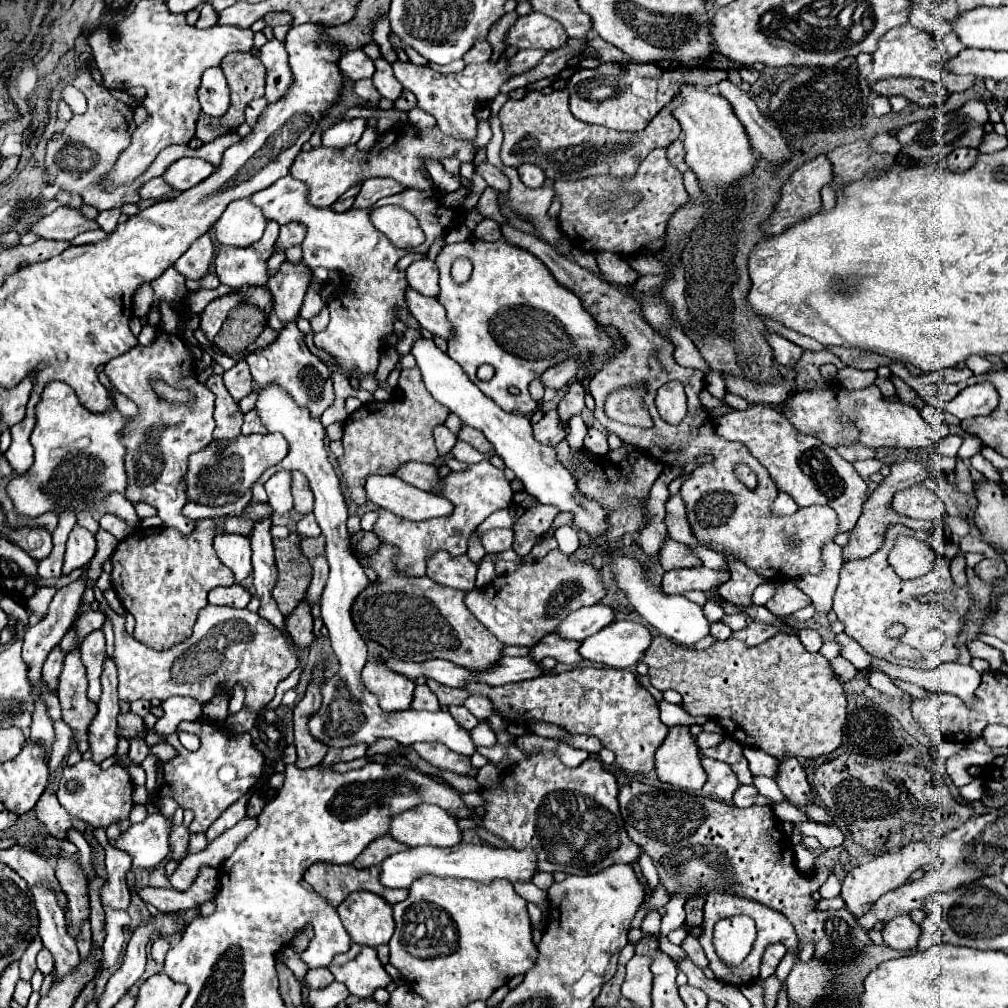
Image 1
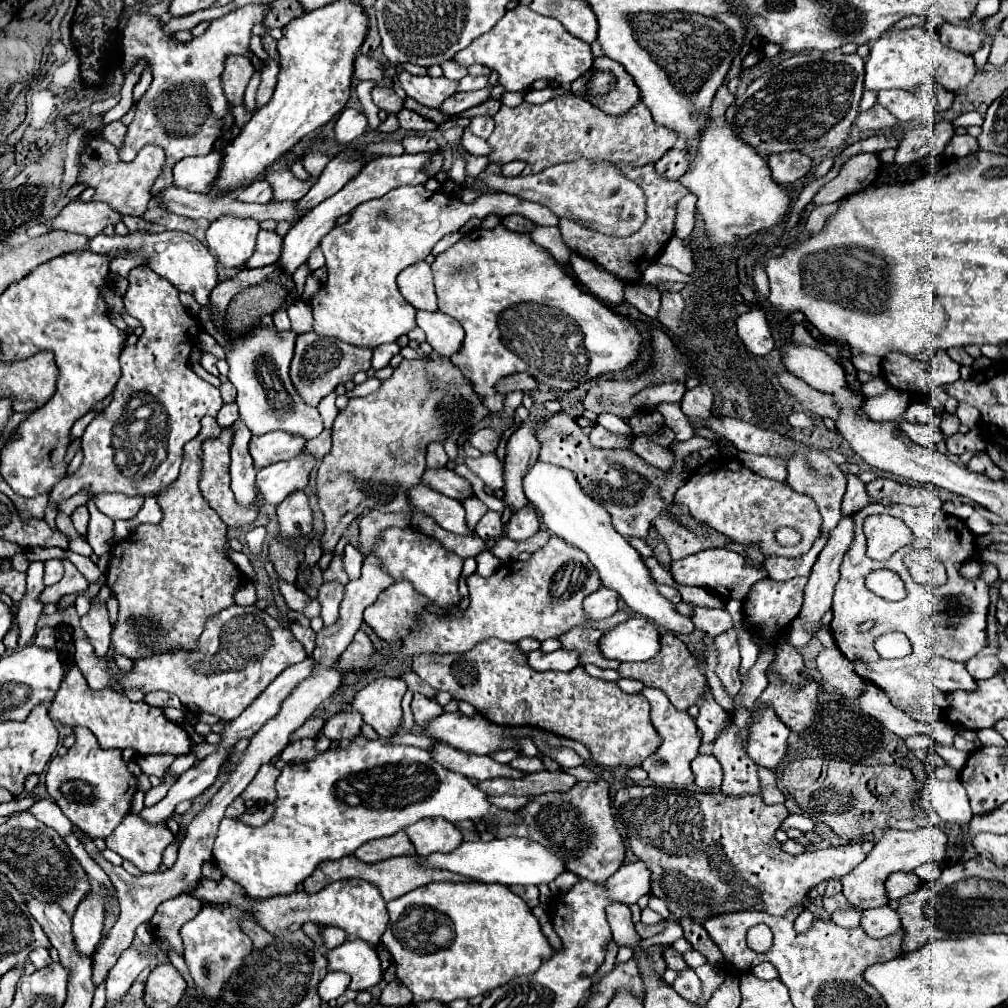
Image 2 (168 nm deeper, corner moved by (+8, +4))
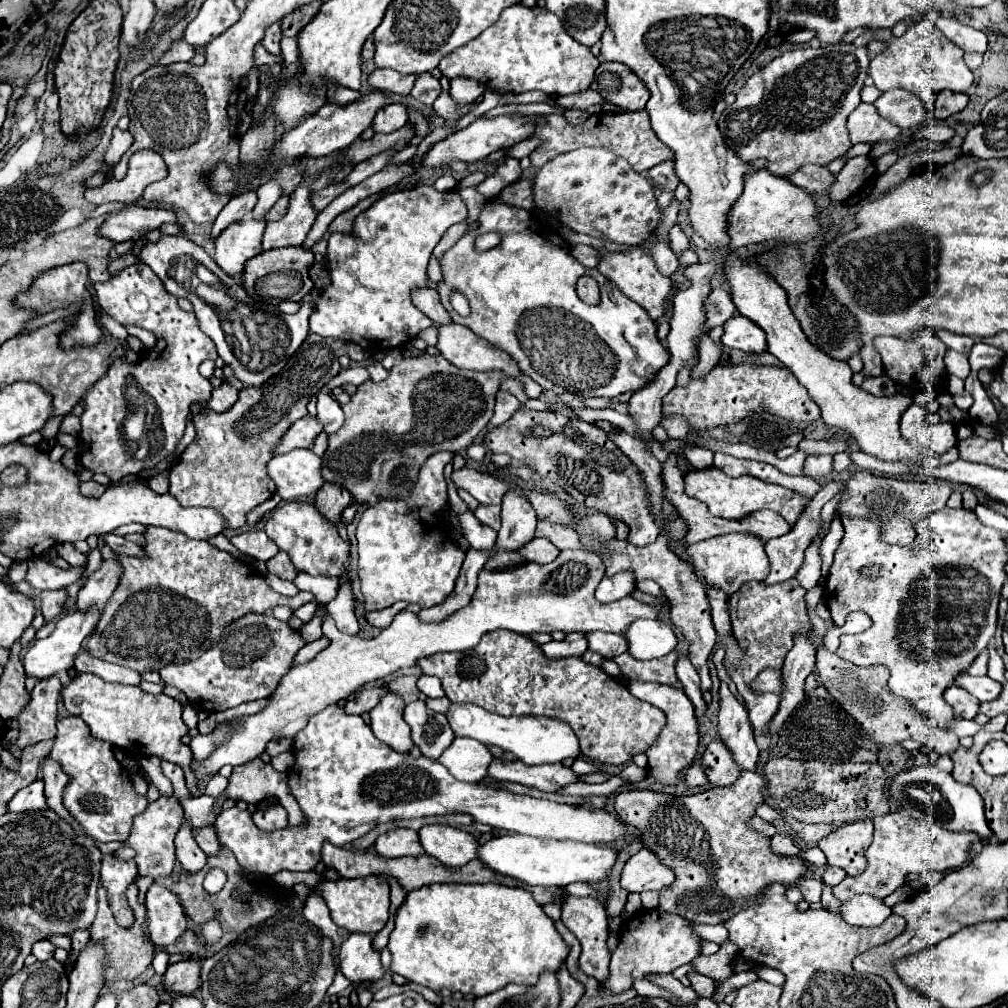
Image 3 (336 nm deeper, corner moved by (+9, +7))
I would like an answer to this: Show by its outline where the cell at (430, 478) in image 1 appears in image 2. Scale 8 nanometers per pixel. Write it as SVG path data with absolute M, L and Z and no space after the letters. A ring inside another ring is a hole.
M428 468L428 470L424 470L422 484L430 486L432 490L436 490L448 498L456 498L456 500L460 500L464 496L472 496L468 482L464 482L464 478L454 474L454 470L450 470L450 468L438 468L438 470Z

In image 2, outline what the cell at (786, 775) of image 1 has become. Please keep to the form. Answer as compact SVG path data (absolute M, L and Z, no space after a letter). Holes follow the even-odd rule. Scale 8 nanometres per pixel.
M772 708L762 710L756 722L750 722L750 740L746 746L754 764L776 772L786 756L790 730L772 714Z

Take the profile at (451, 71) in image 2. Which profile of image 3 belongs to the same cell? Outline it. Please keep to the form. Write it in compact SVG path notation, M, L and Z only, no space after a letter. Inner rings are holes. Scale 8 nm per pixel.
M451 79L451 97L465 105L465 103L471 103L475 101L479 95L483 95L485 91L485 85L473 81L473 79Z

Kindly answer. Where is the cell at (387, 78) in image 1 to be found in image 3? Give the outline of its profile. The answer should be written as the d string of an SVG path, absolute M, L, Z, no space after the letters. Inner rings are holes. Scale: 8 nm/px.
M395 103L393 107L385 107L383 111L379 111L375 115L373 131L375 133L393 133L393 131L401 129L407 123L407 119L409 119L409 115L407 115L405 105Z

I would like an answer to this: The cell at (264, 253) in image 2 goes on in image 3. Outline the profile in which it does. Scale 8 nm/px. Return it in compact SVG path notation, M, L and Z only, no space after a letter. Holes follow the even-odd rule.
M301 183L289 203L289 211L279 221L267 223L265 237L263 237L263 249L279 249L279 247L291 247L301 245L311 231L319 211L311 205L309 189L305 183Z

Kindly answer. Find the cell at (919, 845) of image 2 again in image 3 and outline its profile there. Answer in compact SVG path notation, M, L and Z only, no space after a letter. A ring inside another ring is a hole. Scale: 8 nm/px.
M903 811L875 817L873 841L865 849L865 859L867 859L865 871L853 877L845 877L839 885L833 887L833 895L839 901L851 899L851 895L861 895L861 893L867 893L875 899L885 899L905 883L905 877L909 873L919 873L919 875L929 871L947 873L949 869L961 867L969 857L971 843L975 841L983 841L983 839L977 833L945 831L935 823L913 819Z

